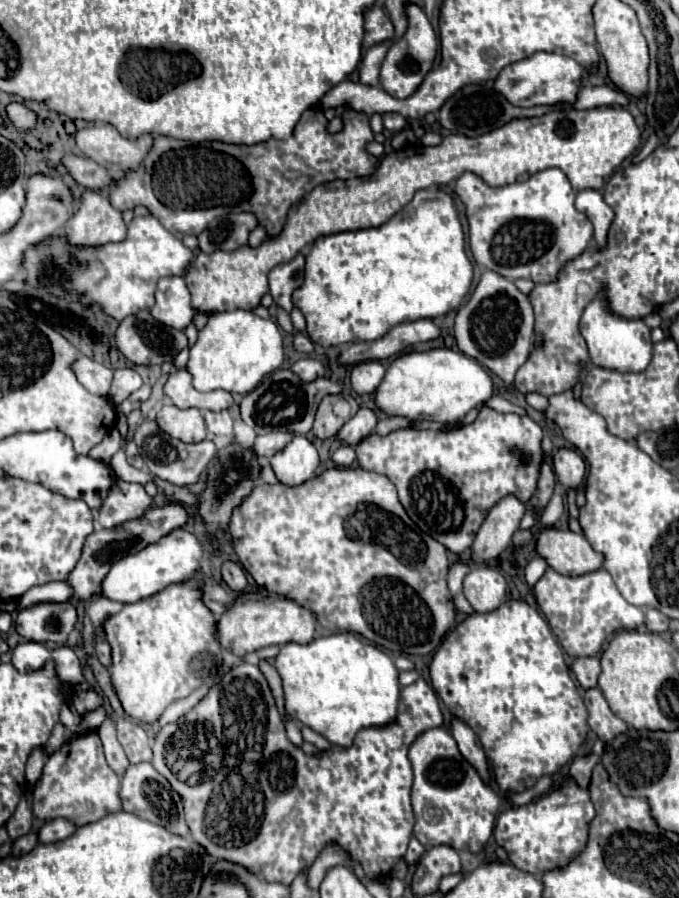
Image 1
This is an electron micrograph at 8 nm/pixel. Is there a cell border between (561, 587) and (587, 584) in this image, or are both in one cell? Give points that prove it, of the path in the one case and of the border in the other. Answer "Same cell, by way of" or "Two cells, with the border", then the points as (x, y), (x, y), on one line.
Same cell, by way of (567, 580)

